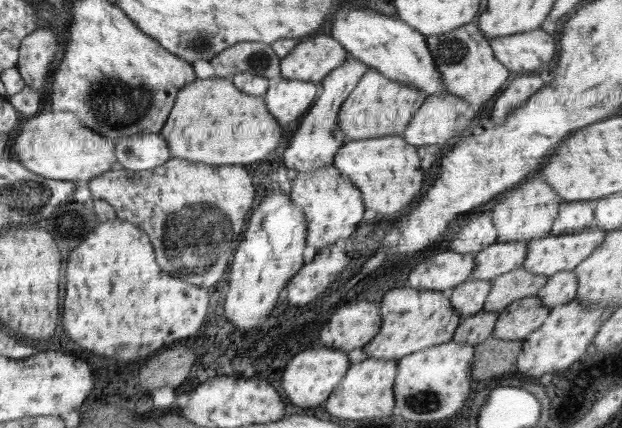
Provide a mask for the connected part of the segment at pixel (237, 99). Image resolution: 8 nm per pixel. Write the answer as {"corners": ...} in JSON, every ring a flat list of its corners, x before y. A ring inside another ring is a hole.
{"corners":[[196,78,178,92,160,136,166,140,170,154,174,158,188,159,206,165,250,165,266,159,278,145,282,137,279,121,265,107,264,96,253,96,240,91,226,78]]}

